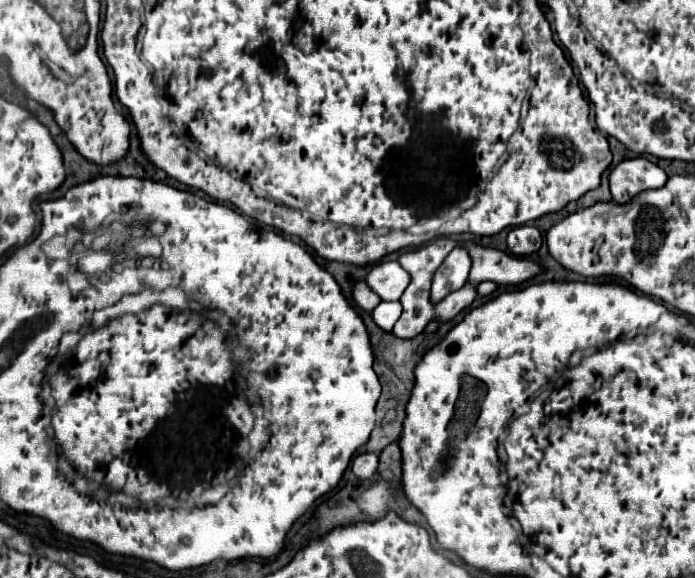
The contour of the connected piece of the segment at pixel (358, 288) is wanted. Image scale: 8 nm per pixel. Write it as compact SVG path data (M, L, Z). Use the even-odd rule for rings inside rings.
M364 279L352 281L352 301L359 308L371 312L380 302L380 297L364 283Z

